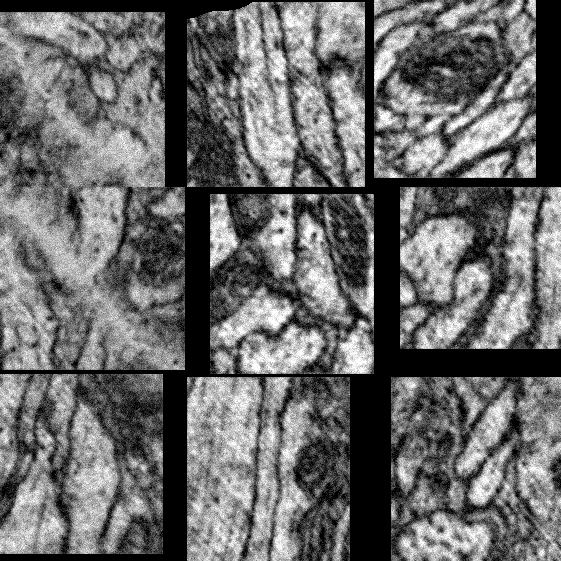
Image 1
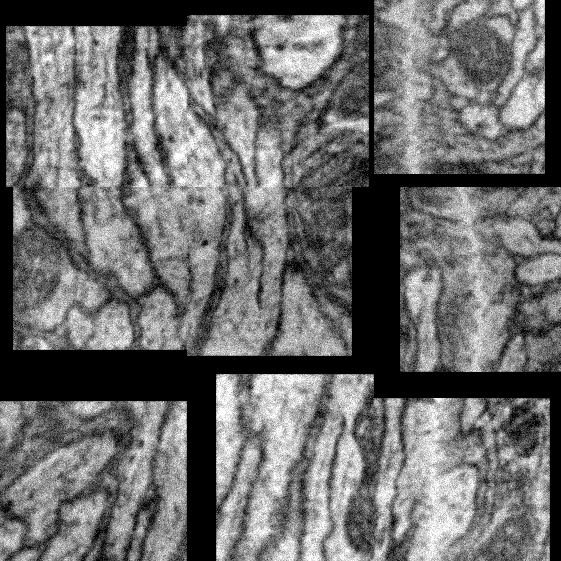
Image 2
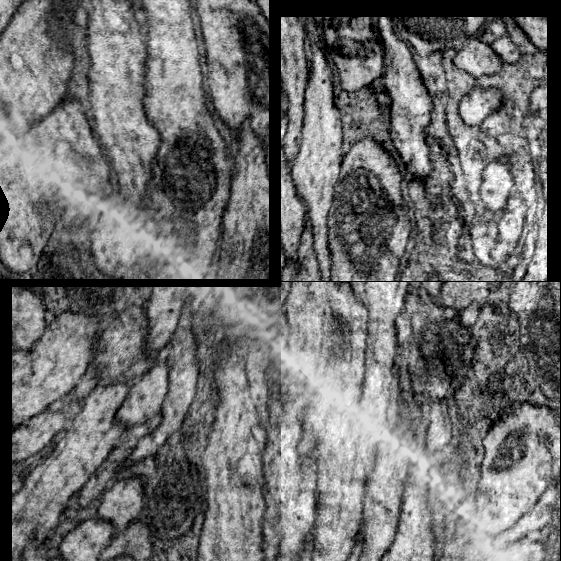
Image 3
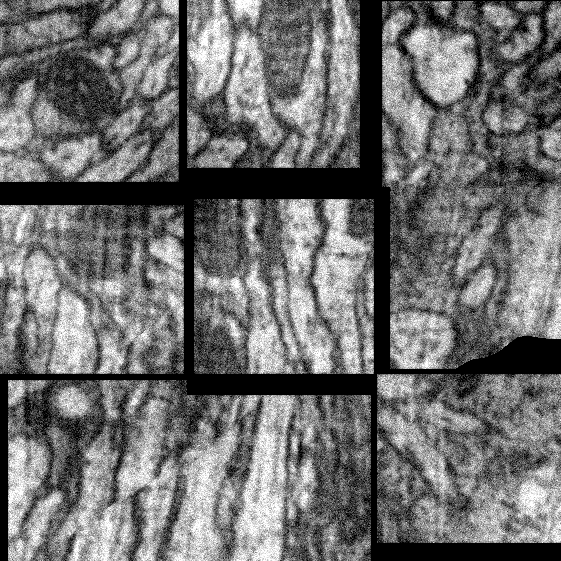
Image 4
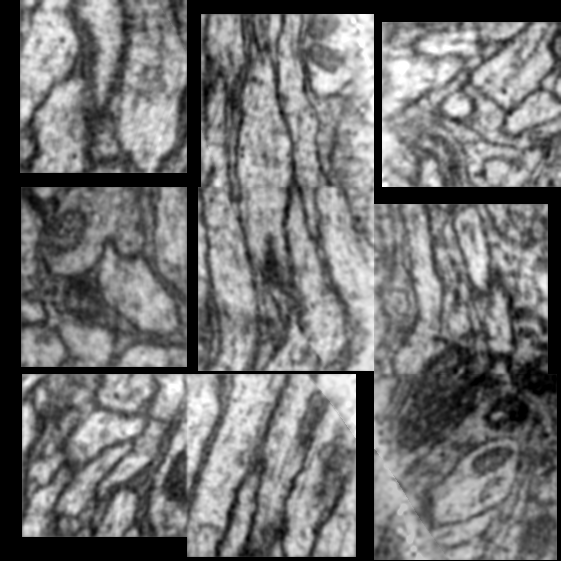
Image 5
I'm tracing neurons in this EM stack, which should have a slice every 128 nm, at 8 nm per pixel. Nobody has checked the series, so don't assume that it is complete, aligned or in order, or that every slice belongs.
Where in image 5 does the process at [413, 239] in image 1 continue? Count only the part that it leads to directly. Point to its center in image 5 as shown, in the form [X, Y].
[128, 380]

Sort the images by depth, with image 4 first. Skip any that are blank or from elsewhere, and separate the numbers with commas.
4, 1, 2, 5, 3

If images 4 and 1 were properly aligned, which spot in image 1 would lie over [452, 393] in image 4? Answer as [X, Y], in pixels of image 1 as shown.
[68, 32]

